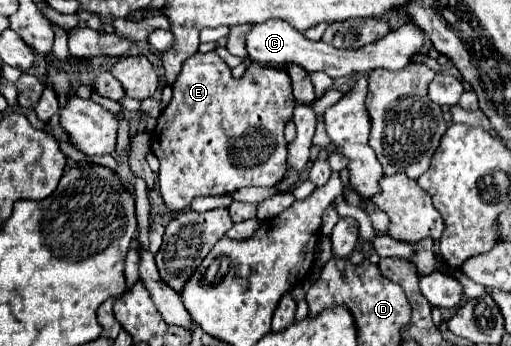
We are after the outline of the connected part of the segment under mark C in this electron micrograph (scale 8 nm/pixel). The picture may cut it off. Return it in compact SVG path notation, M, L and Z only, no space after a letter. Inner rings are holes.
M267 21L263 25L253 25L253 29L247 35L247 53L253 61L263 63L263 65L279 65L279 67L287 63L295 63L307 71L323 71L333 79L341 75L349 75L353 71L365 73L365 71L379 69L379 67L389 69L389 71L403 69L411 61L413 55L423 51L423 47L425 47L425 33L413 21L407 21L405 25L391 31L387 37L383 37L381 41L375 41L355 51L335 49L323 41L309 41L303 37L303 33L299 33L285 21Z

